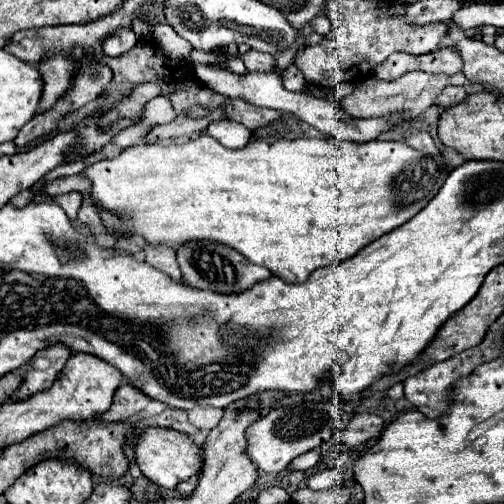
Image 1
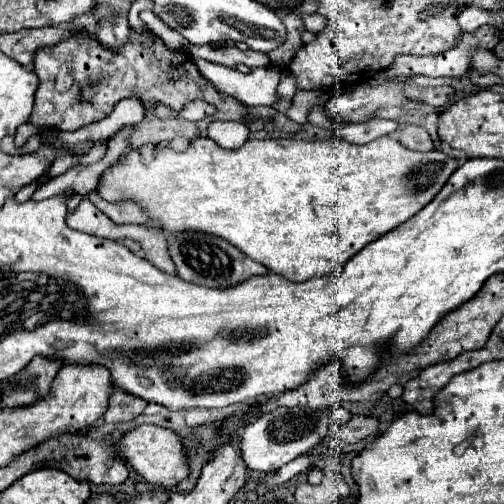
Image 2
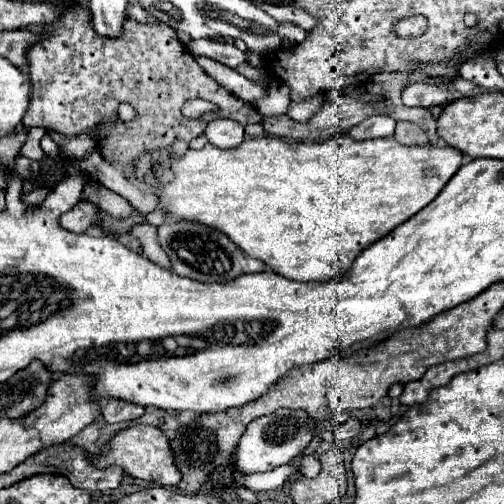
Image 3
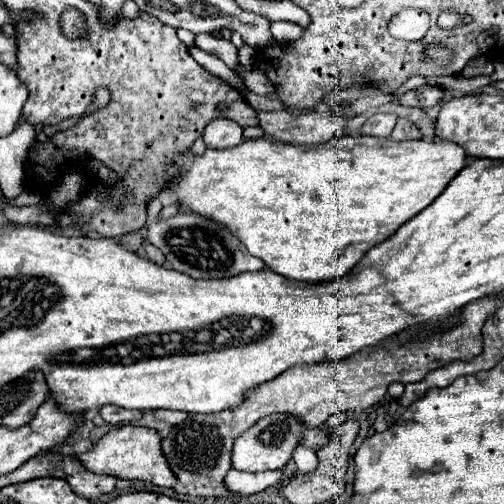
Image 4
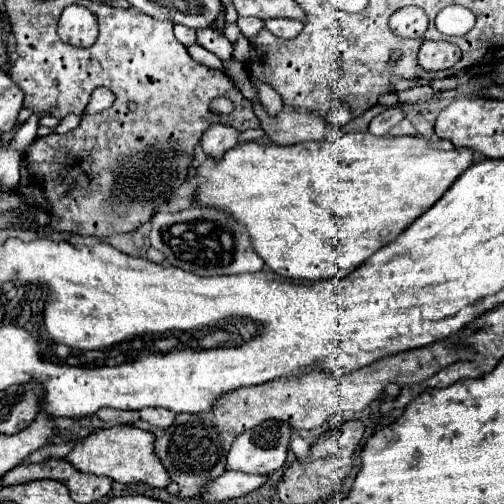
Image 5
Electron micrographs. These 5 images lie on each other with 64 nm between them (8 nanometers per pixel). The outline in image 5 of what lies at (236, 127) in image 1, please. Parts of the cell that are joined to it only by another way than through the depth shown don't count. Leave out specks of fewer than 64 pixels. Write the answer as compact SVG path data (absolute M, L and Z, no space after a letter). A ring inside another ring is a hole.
M214 124L204 132L200 144L202 144L202 150L206 156L220 160L224 156L224 152L228 152L230 148L234 148L238 144L238 130L234 130L232 126Z

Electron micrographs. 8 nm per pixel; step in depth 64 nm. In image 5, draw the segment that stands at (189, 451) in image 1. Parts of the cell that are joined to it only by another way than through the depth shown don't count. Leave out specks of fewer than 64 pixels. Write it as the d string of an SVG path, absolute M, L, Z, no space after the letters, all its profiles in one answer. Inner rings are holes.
M110 426L90 436L78 440L74 448L64 458L80 472L90 472L96 476L108 476L114 482L130 484L130 482L146 482L154 488L166 488L170 482L168 472L162 462L154 454L154 434L140 430L136 426Z

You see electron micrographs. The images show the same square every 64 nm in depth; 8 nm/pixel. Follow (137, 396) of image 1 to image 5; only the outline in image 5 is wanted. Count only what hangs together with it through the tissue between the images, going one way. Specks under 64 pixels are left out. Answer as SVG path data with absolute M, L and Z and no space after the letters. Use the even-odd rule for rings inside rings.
M102 408L100 412L96 412L96 416L106 422L106 424L134 424L140 414L138 412L124 412L124 410L116 410L116 408Z

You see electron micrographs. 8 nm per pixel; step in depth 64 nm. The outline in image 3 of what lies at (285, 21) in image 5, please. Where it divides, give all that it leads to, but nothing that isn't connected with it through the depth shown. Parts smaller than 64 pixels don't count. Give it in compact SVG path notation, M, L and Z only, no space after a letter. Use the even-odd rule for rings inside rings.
M280 24L278 32L282 40L290 40L290 42L302 42L306 38L306 30L302 30L296 24Z

